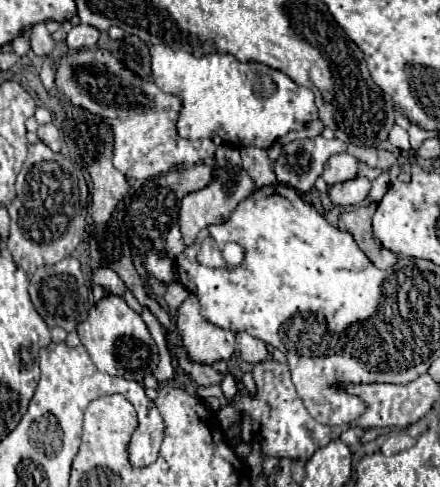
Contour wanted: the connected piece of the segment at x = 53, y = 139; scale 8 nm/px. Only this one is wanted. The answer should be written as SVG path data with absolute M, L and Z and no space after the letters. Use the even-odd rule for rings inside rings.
M55 124L39 126L37 136L39 136L39 138L41 138L41 142L43 142L43 144L47 144L53 152L59 152L59 148L61 148L61 134L59 134L59 130L55 128Z

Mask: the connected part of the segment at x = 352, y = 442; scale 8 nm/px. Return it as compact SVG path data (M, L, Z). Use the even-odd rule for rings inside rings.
M355 426L355 428L349 428L349 430L345 430L345 432L341 434L341 440L343 440L345 444L349 444L351 448L355 448L355 446L359 444L361 436L363 436L363 430Z

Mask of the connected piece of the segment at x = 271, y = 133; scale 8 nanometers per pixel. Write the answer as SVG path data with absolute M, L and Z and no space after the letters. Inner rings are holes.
M149 46L151 78L169 94L183 98L183 110L177 130L183 138L213 138L233 146L269 148L289 132L303 130L307 122L317 120L313 92L295 84L281 70L259 62L239 62L231 54L205 54L201 58L173 50L169 46Z

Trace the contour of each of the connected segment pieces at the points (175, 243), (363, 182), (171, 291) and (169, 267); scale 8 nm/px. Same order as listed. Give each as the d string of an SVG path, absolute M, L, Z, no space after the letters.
M173 226L169 230L169 236L167 236L167 254L169 258L175 258L183 252L185 244L183 244L183 238L181 238L181 232L179 232L179 226Z
M357 176L353 180L347 180L347 182L341 182L341 184L335 184L331 186L331 202L335 206L351 206L351 204L359 204L363 202L369 192L371 192L371 184L373 180L367 178L367 176Z
M169 284L169 286L167 286L167 294L165 294L165 302L167 302L169 310L171 310L173 314L177 314L179 306L183 304L183 300L185 300L187 296L189 296L189 292L187 292L181 284Z
M151 250L151 252L147 254L147 268L149 268L149 272L151 272L157 280L161 280L161 282L165 282L165 284L169 284L169 282L175 280L173 260L169 260L169 258L159 258L159 254L157 254L155 250Z

